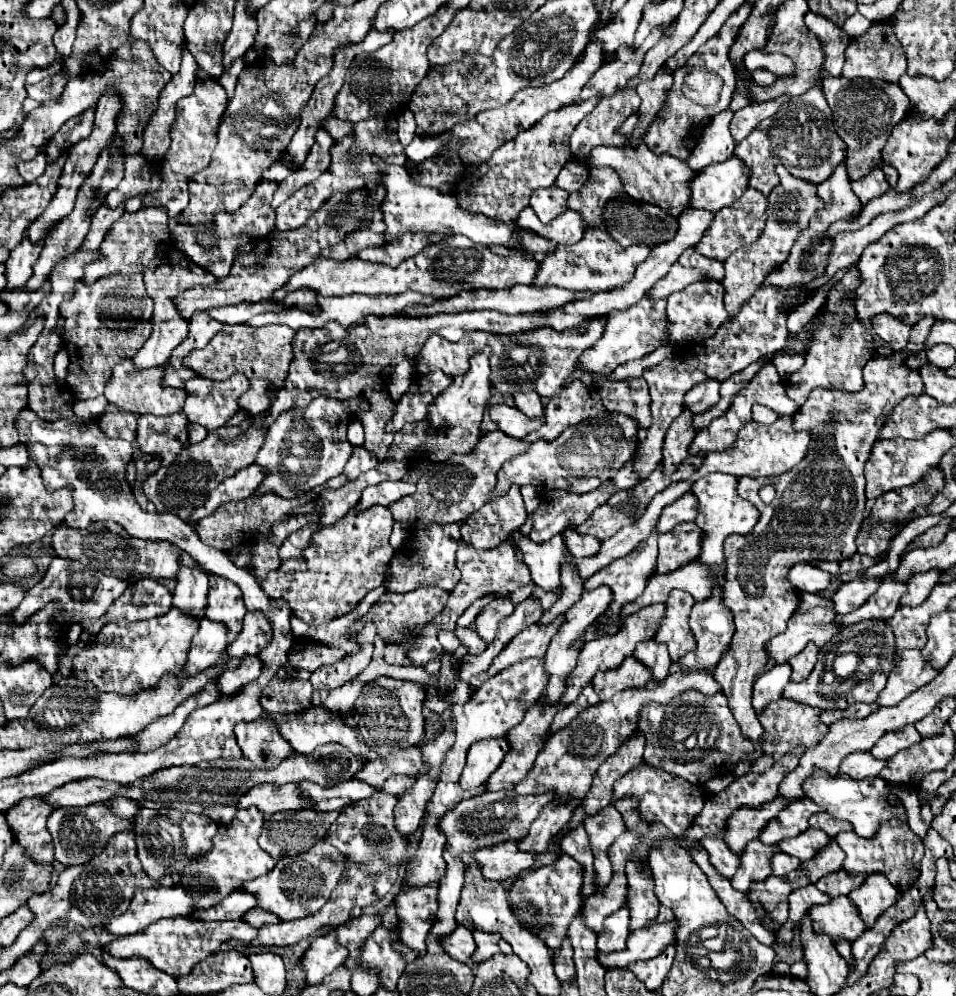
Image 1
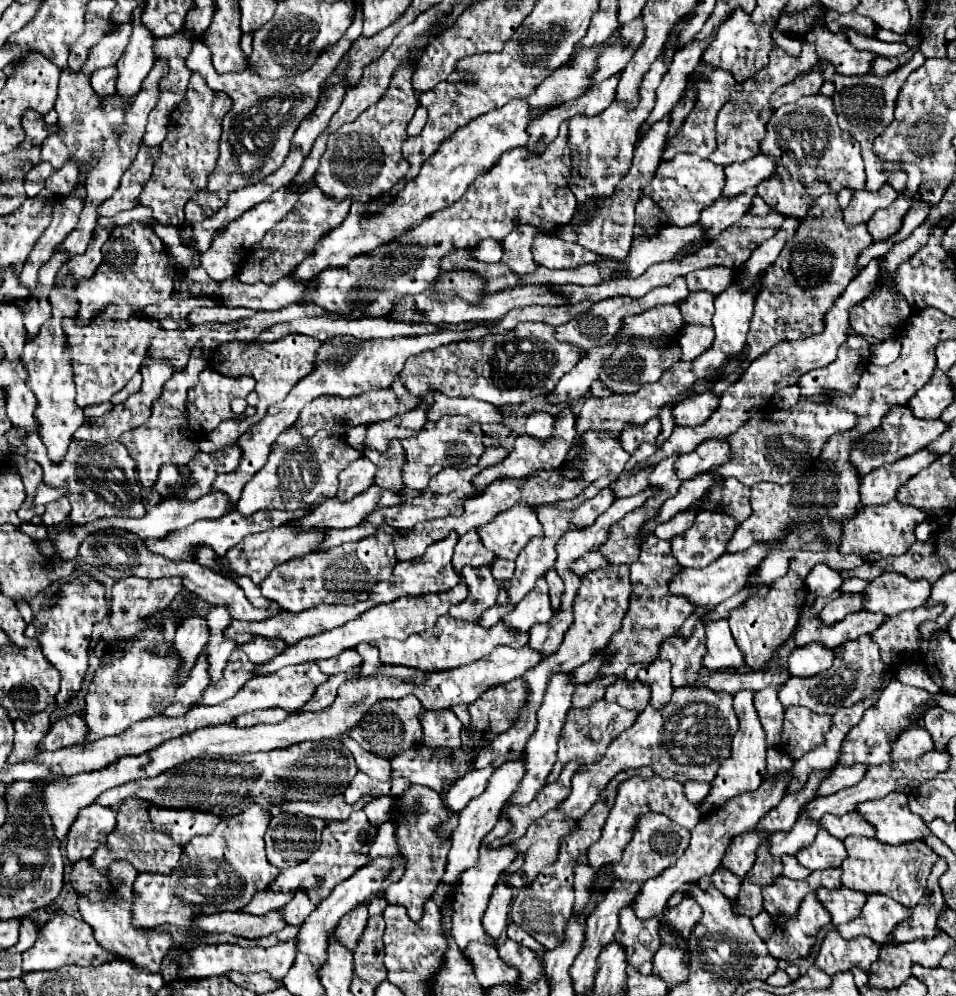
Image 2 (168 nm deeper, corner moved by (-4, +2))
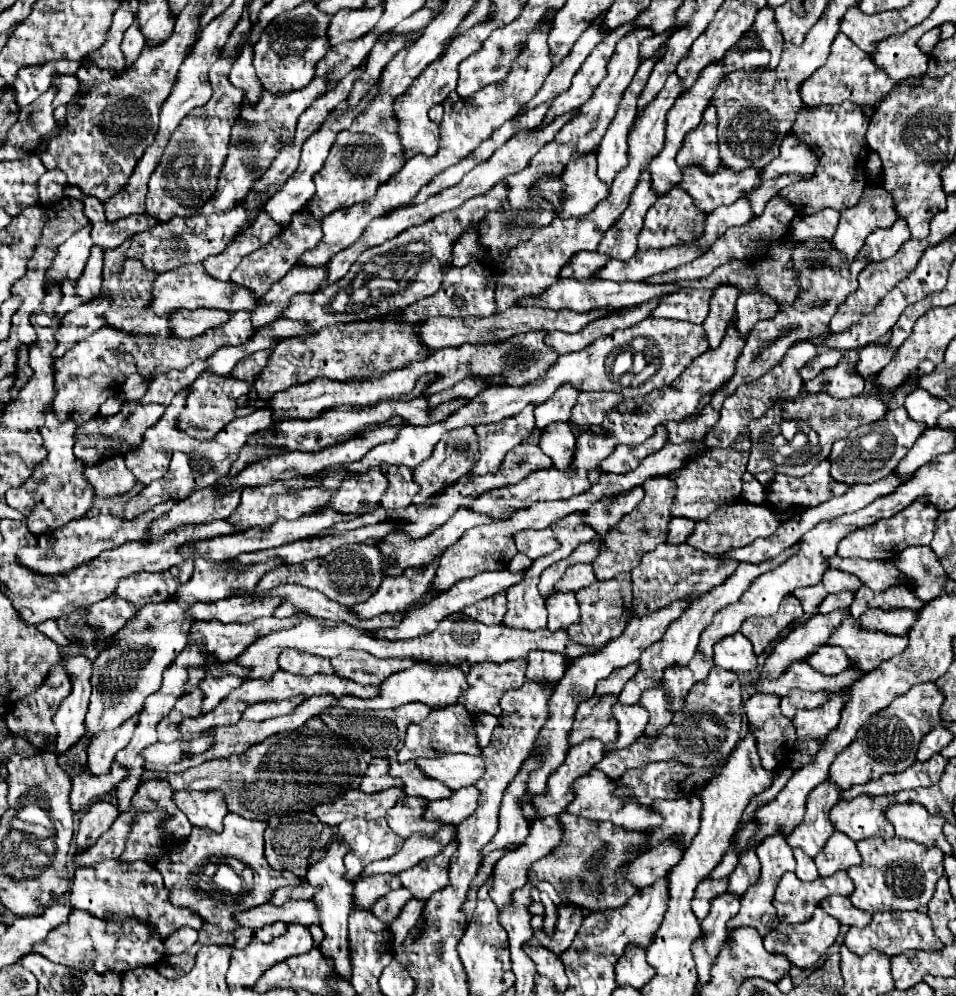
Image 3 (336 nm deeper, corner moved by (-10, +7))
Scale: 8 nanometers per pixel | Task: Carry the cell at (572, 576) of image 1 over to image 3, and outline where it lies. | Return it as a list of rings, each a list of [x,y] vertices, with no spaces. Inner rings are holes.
[[[532,650],[528,654],[526,678],[536,682],[558,682],[564,676],[566,662],[562,654],[548,654],[548,650]]]

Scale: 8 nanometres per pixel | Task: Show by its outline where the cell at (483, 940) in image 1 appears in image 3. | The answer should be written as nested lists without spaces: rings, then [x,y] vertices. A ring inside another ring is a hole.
[[[546,816],[546,818],[536,818],[532,822],[532,828],[530,828],[530,836],[526,838],[524,844],[520,844],[518,848],[514,850],[508,850],[504,854],[504,858],[500,858],[500,862],[496,864],[496,870],[494,870],[494,884],[492,884],[492,892],[490,892],[490,898],[496,902],[496,908],[498,910],[504,910],[504,906],[508,906],[508,902],[512,902],[512,894],[526,884],[526,874],[528,870],[532,868],[532,862],[536,862],[538,858],[546,856],[548,850],[554,850],[560,842],[560,836],[562,836],[562,828],[560,828],[560,822],[556,816]]]

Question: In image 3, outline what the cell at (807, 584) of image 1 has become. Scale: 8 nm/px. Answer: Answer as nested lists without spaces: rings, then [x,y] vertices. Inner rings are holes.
[[[828,568],[822,576],[822,584],[826,588],[826,592],[834,594],[834,592],[842,592],[842,590],[852,590],[856,592],[862,582],[854,576],[854,574],[848,574],[848,572],[840,572],[840,570],[834,570],[834,568]]]

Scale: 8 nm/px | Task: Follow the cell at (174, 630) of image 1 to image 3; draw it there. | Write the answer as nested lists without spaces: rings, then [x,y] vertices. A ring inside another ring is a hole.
[[[136,718],[124,722],[118,732],[104,732],[100,738],[90,738],[88,742],[88,770],[92,774],[104,774],[110,770],[110,764],[118,750],[122,750],[136,728]]]

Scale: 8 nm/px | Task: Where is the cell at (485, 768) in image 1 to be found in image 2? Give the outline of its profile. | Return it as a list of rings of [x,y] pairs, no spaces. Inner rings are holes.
[[[492,767],[486,769],[474,769],[470,773],[466,773],[462,779],[458,779],[458,783],[454,783],[454,787],[450,787],[450,791],[444,797],[444,807],[448,811],[458,813],[462,807],[468,805],[470,799],[482,795],[482,791],[488,785],[490,775],[494,773]]]

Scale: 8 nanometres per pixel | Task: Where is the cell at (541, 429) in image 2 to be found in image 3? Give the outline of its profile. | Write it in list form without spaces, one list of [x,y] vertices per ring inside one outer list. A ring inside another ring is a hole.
[[[556,422],[556,426],[548,426],[548,430],[540,430],[540,440],[538,440],[540,450],[552,458],[556,468],[564,472],[572,472],[568,464],[574,456],[574,444],[576,444],[576,438],[568,422],[566,424]]]

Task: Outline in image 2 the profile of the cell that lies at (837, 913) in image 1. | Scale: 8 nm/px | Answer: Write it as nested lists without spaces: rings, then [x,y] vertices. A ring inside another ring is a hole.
[[[834,929],[826,935],[816,965],[828,975],[852,971],[852,967],[860,967],[870,975],[870,965],[878,961],[878,951],[880,947],[872,939],[854,939],[854,943],[846,943]]]

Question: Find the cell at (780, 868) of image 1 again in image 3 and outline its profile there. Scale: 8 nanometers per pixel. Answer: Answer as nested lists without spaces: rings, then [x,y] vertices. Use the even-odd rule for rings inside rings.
[[[800,848],[794,850],[794,858],[796,858],[796,870],[794,874],[804,880],[804,882],[812,882],[818,878],[818,870],[816,870],[816,864],[810,856],[806,856]]]

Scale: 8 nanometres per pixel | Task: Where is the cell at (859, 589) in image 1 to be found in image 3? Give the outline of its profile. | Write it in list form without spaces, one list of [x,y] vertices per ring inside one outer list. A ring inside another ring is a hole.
[[[834,610],[830,614],[814,614],[804,624],[798,624],[786,638],[782,638],[774,646],[772,654],[766,660],[762,676],[776,678],[790,666],[790,662],[804,660],[806,656],[816,652],[818,646],[828,642],[832,630],[836,630],[836,626],[844,622],[844,618],[848,618],[848,610]]]

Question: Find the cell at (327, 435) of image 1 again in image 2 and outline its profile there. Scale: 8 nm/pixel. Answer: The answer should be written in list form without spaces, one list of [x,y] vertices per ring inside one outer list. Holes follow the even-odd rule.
[[[286,429],[282,435],[278,435],[266,467],[262,467],[262,471],[258,471],[258,475],[254,475],[254,479],[244,487],[242,497],[236,503],[236,511],[242,517],[248,517],[266,509],[306,509],[320,497],[332,499],[338,491],[338,473],[356,459],[358,455],[354,455],[354,451],[350,451],[350,447],[346,447],[338,435],[318,431],[314,437],[302,439],[302,435],[298,435],[294,429]]]

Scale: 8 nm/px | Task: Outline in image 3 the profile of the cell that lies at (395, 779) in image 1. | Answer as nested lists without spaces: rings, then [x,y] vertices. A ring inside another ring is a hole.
[[[374,758],[368,764],[366,774],[362,776],[360,790],[364,790],[366,794],[374,794],[374,792],[390,788],[390,786],[402,786],[402,782],[388,774],[388,760],[386,758]]]

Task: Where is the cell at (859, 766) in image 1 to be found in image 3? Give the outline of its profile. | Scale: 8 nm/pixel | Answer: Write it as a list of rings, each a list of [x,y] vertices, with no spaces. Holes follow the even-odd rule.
[[[828,780],[822,782],[820,786],[816,786],[808,794],[804,820],[786,838],[786,842],[792,848],[802,848],[808,856],[814,858],[824,848],[824,844],[828,842],[828,838],[834,832],[834,826],[828,820],[828,812],[838,802],[838,796],[840,796],[840,792]]]

